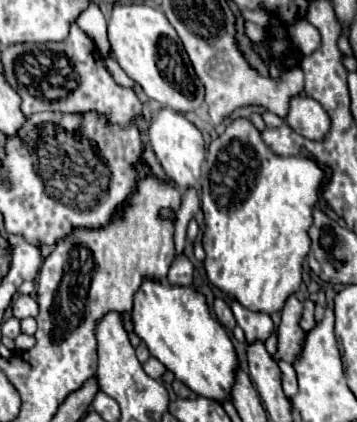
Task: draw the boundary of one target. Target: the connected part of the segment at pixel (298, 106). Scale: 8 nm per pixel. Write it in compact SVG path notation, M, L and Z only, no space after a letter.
M298 94L290 98L290 110L286 116L286 124L304 138L322 140L330 128L330 118L324 108L310 96Z

